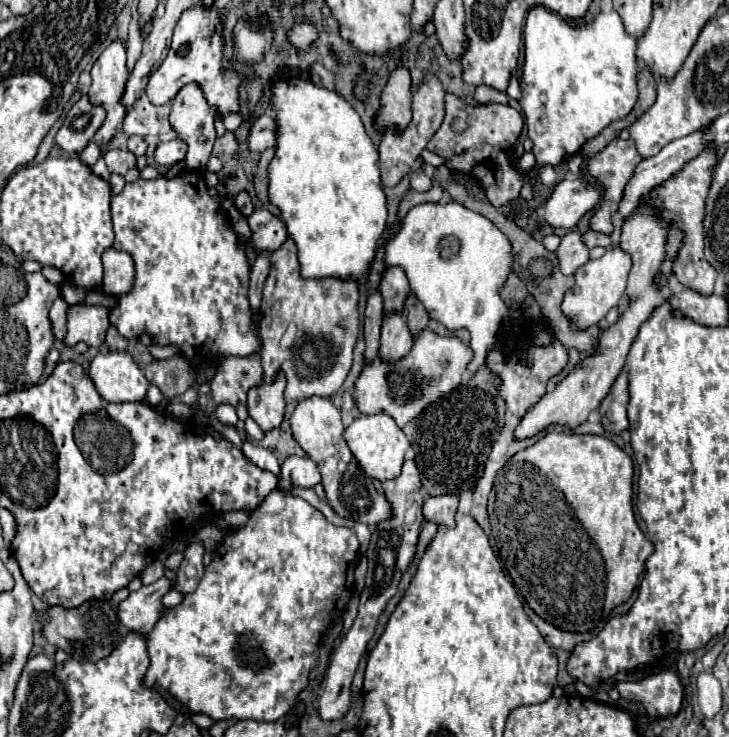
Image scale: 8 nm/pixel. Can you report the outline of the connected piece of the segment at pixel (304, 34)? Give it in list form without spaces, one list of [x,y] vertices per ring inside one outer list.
[[[296,23],[294,29],[288,33],[288,37],[290,37],[290,43],[292,43],[298,51],[302,51],[302,49],[308,49],[310,43],[318,37],[318,31],[316,31],[314,25]]]

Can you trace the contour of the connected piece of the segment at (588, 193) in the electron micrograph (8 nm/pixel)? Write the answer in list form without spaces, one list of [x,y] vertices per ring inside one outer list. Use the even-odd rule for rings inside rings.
[[[564,179],[546,201],[546,221],[558,229],[574,229],[580,217],[600,201],[600,187],[586,179]]]

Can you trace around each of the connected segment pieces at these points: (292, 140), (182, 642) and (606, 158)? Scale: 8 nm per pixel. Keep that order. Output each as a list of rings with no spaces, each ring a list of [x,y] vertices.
[[[292,75],[274,79],[270,105],[276,111],[276,155],[270,161],[270,203],[282,213],[288,235],[298,247],[302,277],[360,277],[372,263],[376,243],[386,227],[386,197],[380,187],[378,153],[360,115],[336,91]]]
[[[272,491],[254,509],[250,521],[244,527],[230,533],[218,545],[218,549],[212,553],[210,565],[204,569],[204,577],[200,579],[196,591],[188,593],[180,605],[168,609],[160,617],[160,621],[154,625],[152,633],[148,635],[150,667],[144,675],[144,687],[152,689],[152,687],[158,685],[158,687],[170,691],[182,705],[186,705],[194,713],[204,713],[204,715],[212,717],[214,721],[232,719],[232,717],[236,717],[236,719],[256,719],[256,721],[276,721],[276,719],[280,719],[282,715],[286,715],[290,711],[298,693],[308,683],[308,675],[310,675],[312,667],[318,661],[320,635],[328,629],[328,625],[332,623],[334,617],[342,615],[342,611],[344,611],[344,607],[346,607],[346,603],[352,595],[352,571],[356,567],[358,549],[360,549],[360,541],[358,541],[358,537],[352,529],[332,525],[330,521],[324,519],[324,515],[316,507],[312,507],[302,497],[290,497],[290,495],[282,495],[280,491]]]
[[[634,141],[610,143],[588,161],[588,173],[604,187],[604,197],[590,219],[590,227],[594,231],[612,233],[612,213],[618,209],[624,185],[640,161],[642,157],[636,151]]]

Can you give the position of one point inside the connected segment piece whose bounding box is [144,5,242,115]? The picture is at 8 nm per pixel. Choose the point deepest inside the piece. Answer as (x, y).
(196, 56)

